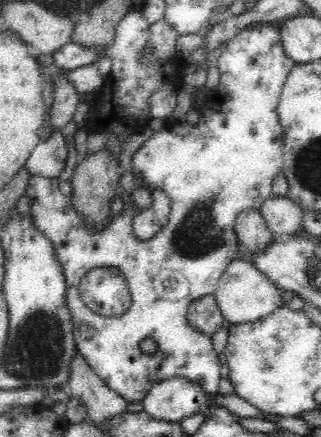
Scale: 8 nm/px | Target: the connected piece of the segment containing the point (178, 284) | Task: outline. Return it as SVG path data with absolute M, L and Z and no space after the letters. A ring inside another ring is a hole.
M267 23L245 28L225 45L218 57L219 84L207 91L200 105L198 121L193 124L186 121L168 122L153 130L147 139L139 139L132 160L133 172L136 179L149 189L133 189L131 205L148 207L151 190L158 190L168 196L172 207L167 223L153 239L141 242L133 236L131 225L135 213L130 204L124 205L119 214L112 215L103 231L98 231L94 227L88 227L88 221L77 212L72 199L61 193L57 178L30 177L28 180L25 198L29 202L31 224L51 244L55 259L63 272L66 285L65 307L70 315L76 347L105 385L129 403L143 401L149 389L165 379L188 379L209 395L218 391L221 379L218 353L212 348L211 337L195 331L187 323L186 315L191 303L214 294L215 285L227 271L229 263L239 260L242 247L234 227L237 215L243 211L260 212L266 201L273 197L272 183L284 167L284 131L277 115L277 107L283 85L294 65L284 54L277 28ZM103 266L115 266L129 280L133 304L121 317L92 315L79 296L78 283L83 275ZM147 339L151 339L156 345L153 352L141 350L141 343Z

